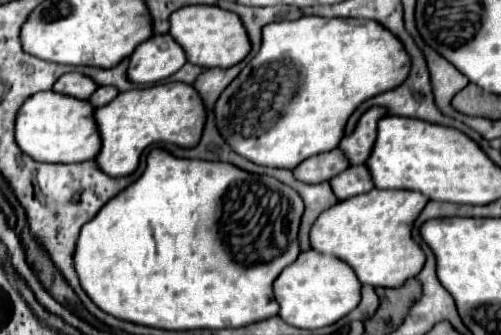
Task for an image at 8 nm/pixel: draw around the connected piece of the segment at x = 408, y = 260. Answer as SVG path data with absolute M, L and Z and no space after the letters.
M370 190L360 196L352 196L348 200L342 200L334 204L332 208L324 210L316 222L310 228L310 246L312 250L320 254L330 254L336 258L342 258L358 276L362 284L370 286L384 286L384 288L398 288L408 278L414 278L422 270L422 262L426 260L420 246L412 240L410 230L414 224L414 218L422 212L422 206L428 202L424 194L412 192L412 190Z

